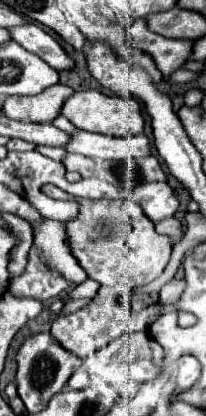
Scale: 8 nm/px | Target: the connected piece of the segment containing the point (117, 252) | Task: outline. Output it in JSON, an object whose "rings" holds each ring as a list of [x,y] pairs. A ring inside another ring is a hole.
{"rings":[[[47,184],[45,188],[41,188],[43,194],[47,194],[49,198],[55,198],[55,200],[75,200],[81,204],[81,210],[77,214],[75,220],[67,222],[65,224],[65,232],[67,232],[67,244],[69,244],[69,250],[71,254],[75,256],[75,260],[79,262],[79,266],[87,272],[87,278],[91,280],[97,280],[101,282],[99,286],[99,292],[97,296],[85,306],[81,308],[79,312],[73,312],[69,316],[61,316],[53,322],[51,326],[51,334],[59,340],[59,344],[65,348],[65,350],[71,350],[75,352],[79,358],[85,358],[87,354],[93,354],[95,350],[103,348],[107,342],[111,342],[113,338],[121,336],[127,328],[127,320],[129,320],[129,308],[125,304],[121,304],[121,300],[129,300],[131,296],[131,290],[137,288],[137,286],[145,286],[149,282],[153,282],[157,276],[163,274],[167,262],[169,262],[169,256],[171,256],[171,248],[173,248],[173,242],[169,236],[163,236],[163,234],[157,234],[155,232],[155,226],[153,222],[141,212],[137,212],[137,220],[131,216],[129,212],[129,206],[127,206],[127,200],[87,200],[87,198],[75,198],[63,190],[59,190],[57,186],[53,184]]]}

